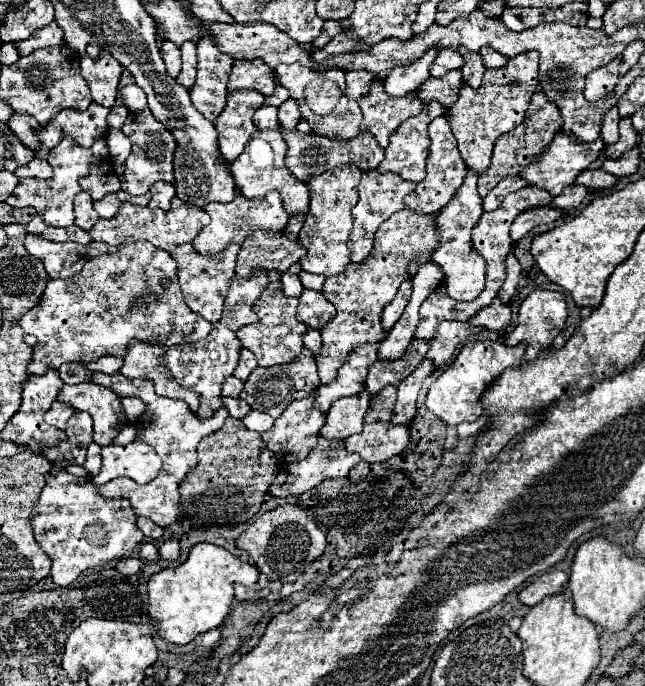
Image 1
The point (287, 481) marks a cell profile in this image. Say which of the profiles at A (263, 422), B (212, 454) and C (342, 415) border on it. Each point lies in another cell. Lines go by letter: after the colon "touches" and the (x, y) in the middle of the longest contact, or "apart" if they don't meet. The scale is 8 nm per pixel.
A: apart
B: touches (274, 479)
C: touches (330, 439)

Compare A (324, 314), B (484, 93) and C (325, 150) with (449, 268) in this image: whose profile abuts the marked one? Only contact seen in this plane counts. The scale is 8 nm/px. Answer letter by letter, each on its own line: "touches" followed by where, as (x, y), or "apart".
A: apart
B: touches (473, 170)
C: apart

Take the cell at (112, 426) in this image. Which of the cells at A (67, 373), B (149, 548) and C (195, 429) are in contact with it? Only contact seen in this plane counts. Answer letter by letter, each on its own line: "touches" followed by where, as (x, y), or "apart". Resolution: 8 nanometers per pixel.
A: touches (77, 383)
B: apart
C: touches (107, 387)

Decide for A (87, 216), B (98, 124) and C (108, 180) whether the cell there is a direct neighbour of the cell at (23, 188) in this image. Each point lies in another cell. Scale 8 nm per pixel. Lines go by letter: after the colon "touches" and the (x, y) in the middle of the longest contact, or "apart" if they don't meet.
A: touches (72, 207)
B: touches (77, 142)
C: touches (79, 178)

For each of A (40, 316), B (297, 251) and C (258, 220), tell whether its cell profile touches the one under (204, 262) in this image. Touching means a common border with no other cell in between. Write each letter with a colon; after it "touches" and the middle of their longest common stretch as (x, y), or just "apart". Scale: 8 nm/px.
A: touches (176, 274)
B: touches (236, 259)
C: touches (199, 233)

